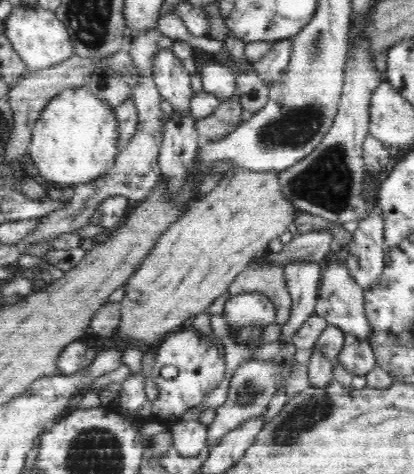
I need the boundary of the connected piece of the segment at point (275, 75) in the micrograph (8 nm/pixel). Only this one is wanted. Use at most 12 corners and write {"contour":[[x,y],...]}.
{"contour":[[280,40],[253,63],[271,87],[291,60],[293,40]]}

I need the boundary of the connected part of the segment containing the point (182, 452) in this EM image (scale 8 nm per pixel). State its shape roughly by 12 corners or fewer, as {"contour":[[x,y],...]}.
{"contour":[[181,419],[168,427],[181,457],[193,458],[208,442],[208,427]]}

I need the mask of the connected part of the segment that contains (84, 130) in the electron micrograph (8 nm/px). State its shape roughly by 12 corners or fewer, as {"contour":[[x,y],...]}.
{"contour":[[87,87],[52,97],[28,159],[53,187],[90,184],[121,146]]}

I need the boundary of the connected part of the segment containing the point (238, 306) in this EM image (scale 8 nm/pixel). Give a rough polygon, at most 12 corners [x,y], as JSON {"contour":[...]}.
{"contour":[[263,293],[232,295],[223,316],[232,330],[276,322]]}

